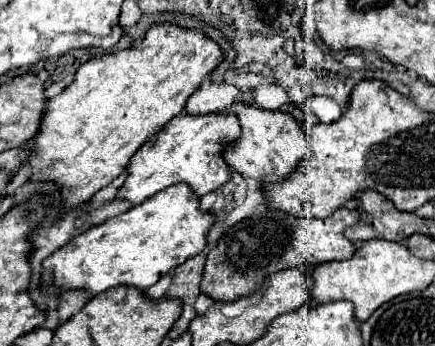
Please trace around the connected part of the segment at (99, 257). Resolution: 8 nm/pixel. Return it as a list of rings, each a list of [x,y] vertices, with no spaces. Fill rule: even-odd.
[[[177,184],[177,188],[165,188],[165,192],[145,200],[145,204],[81,232],[47,256],[45,266],[51,268],[53,284],[61,292],[83,290],[89,296],[97,296],[115,286],[147,290],[161,276],[205,248],[205,234],[211,224],[213,214],[199,210],[199,198],[187,184]]]

